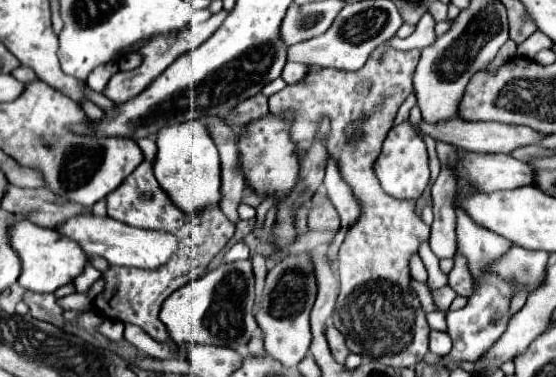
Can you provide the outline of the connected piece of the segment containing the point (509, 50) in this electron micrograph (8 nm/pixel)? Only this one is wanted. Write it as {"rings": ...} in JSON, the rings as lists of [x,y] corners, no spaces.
{"rings":[[[509,39],[505,42],[505,44],[500,48],[497,53],[496,60],[488,66],[488,68],[484,68],[484,70],[488,70],[488,72],[494,72],[496,68],[500,68],[502,64],[506,64],[512,56],[516,56],[517,53],[517,44]]]}

